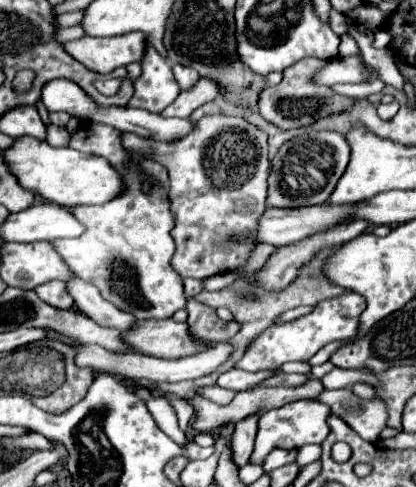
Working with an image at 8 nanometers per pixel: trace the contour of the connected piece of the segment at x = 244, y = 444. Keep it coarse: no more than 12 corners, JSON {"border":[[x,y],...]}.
{"border":[[256,416],[234,426],[232,462],[248,464],[256,438]]}

